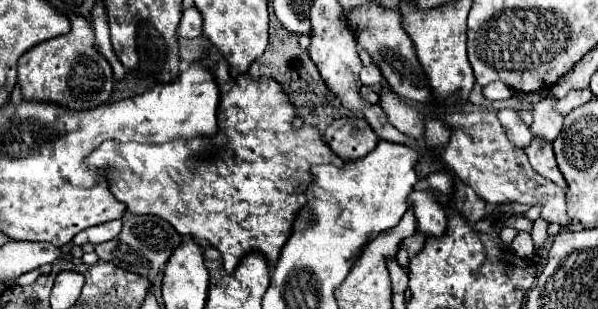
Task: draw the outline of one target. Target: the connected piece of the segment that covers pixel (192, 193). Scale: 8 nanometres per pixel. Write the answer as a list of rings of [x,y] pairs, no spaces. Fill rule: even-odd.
[[[219,60],[217,66],[211,66],[211,72],[215,74],[217,78],[217,84],[219,84],[219,92],[221,92],[221,104],[219,104],[219,134],[215,138],[217,146],[219,146],[219,154],[211,160],[203,160],[199,156],[191,156],[191,154],[199,154],[201,152],[201,142],[199,140],[191,140],[191,142],[169,142],[169,144],[121,144],[121,142],[103,142],[97,150],[91,152],[91,156],[87,158],[87,164],[89,166],[107,166],[109,168],[109,184],[111,184],[111,190],[113,190],[113,196],[117,200],[121,200],[123,204],[127,204],[127,210],[131,214],[155,214],[159,218],[165,218],[181,236],[191,236],[195,240],[199,240],[201,244],[203,242],[209,242],[213,248],[217,248],[223,256],[223,268],[227,274],[233,274],[235,268],[239,266],[239,260],[243,260],[249,252],[259,252],[265,256],[267,264],[269,266],[275,266],[279,254],[281,254],[281,248],[283,244],[287,242],[287,238],[291,236],[291,226],[295,222],[295,214],[307,204],[307,196],[305,196],[305,190],[307,186],[311,184],[311,166],[313,164],[345,164],[343,158],[339,158],[325,142],[323,134],[317,130],[317,126],[309,126],[309,124],[303,124],[301,128],[293,128],[293,120],[297,118],[297,112],[295,112],[295,104],[291,102],[291,98],[287,96],[287,92],[283,90],[281,82],[273,80],[273,78],[257,78],[253,80],[249,74],[239,74],[237,78],[229,74],[229,64],[227,60]]]

